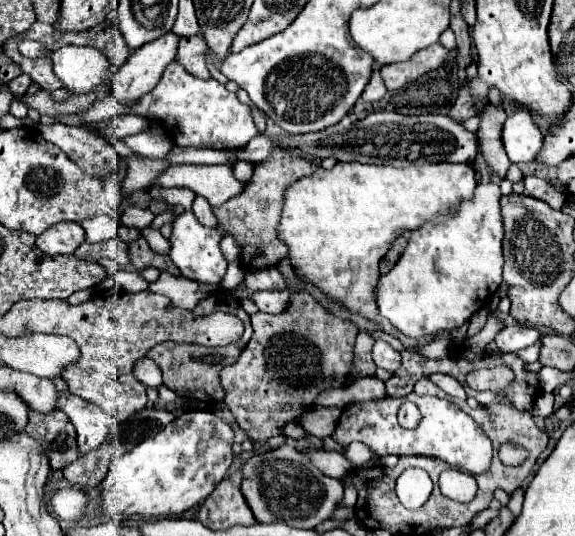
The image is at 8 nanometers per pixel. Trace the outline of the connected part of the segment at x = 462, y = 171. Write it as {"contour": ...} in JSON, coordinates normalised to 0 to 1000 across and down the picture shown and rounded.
{"contour":[[[584,302],[581,313],[563,317],[550,313],[539,328],[529,328],[511,340],[494,362],[494,384],[483,414],[483,444],[501,459],[504,493],[522,522],[532,522],[557,537],[557,545],[598,571],[602,578],[626,586],[657,612],[685,631],[692,631],[703,646],[737,646],[755,632],[753,627],[717,634],[692,619],[671,593],[657,586],[657,493],[664,478],[675,470],[682,451],[699,440],[706,429],[720,429],[744,414],[748,407],[779,396],[783,388],[797,384],[800,369],[817,369],[828,351],[824,313],[821,306],[734,306],[734,310],[710,310],[710,313],[685,313],[685,310],[654,310],[654,306],[626,306],[626,302]]]}

